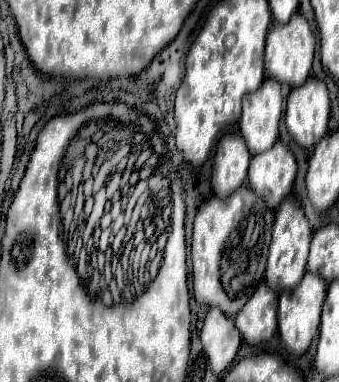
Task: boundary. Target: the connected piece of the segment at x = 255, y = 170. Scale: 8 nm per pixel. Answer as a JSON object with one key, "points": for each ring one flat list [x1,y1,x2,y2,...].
{"points":[[278,141,270,151,252,157,248,185,268,203,268,209,274,211,290,195,296,169,294,153]]}

